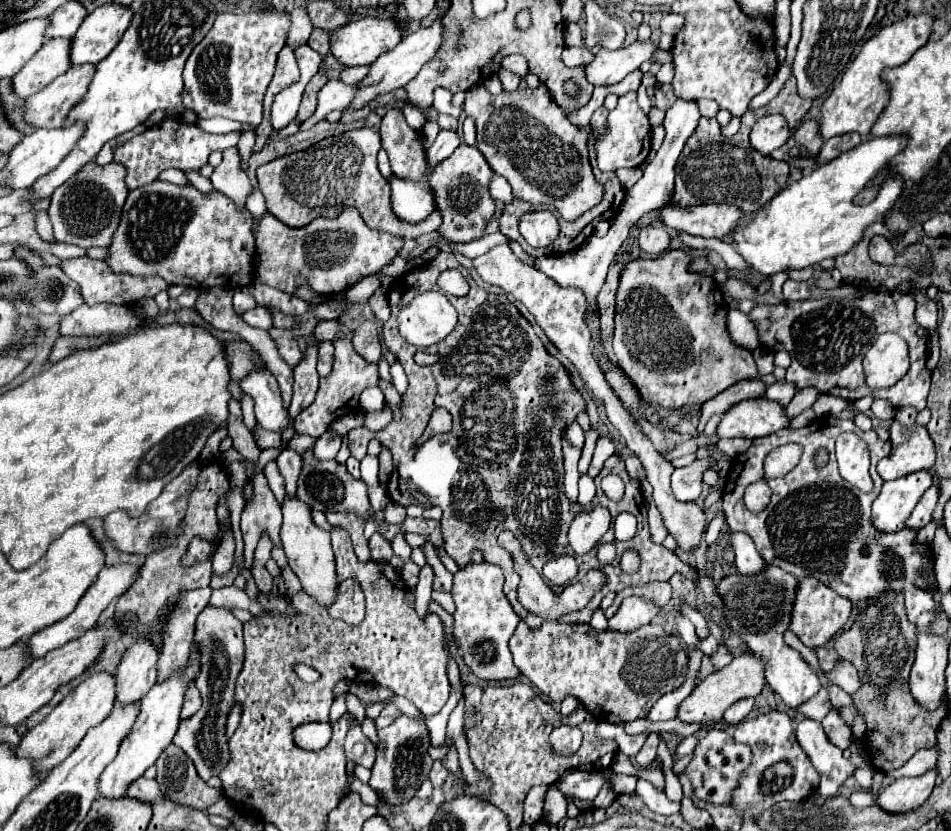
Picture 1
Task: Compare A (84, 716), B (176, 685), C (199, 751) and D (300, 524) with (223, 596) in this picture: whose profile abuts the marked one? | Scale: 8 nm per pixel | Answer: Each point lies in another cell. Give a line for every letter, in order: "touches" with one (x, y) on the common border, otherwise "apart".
A: apart
B: apart
C: touches (220, 606)
D: apart

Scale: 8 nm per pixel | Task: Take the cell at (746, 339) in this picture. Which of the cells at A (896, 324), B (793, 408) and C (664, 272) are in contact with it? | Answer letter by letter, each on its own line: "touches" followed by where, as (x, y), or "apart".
A: touches (756, 328)
B: apart
C: touches (730, 336)

